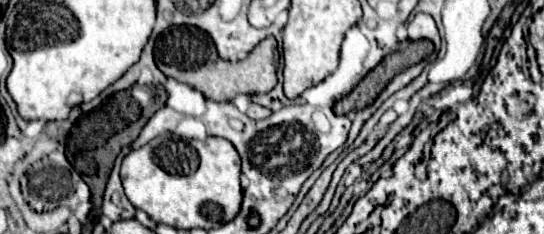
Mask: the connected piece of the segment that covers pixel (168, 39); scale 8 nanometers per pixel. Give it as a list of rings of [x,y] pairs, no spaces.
[[[188,25],[170,27],[158,35],[154,45],[154,59],[164,75],[192,85],[212,101],[232,101],[240,93],[250,93],[250,95],[268,93],[278,83],[276,79],[278,49],[274,37],[268,37],[262,43],[258,43],[256,49],[242,63],[232,63],[218,57],[216,47],[206,31]]]

